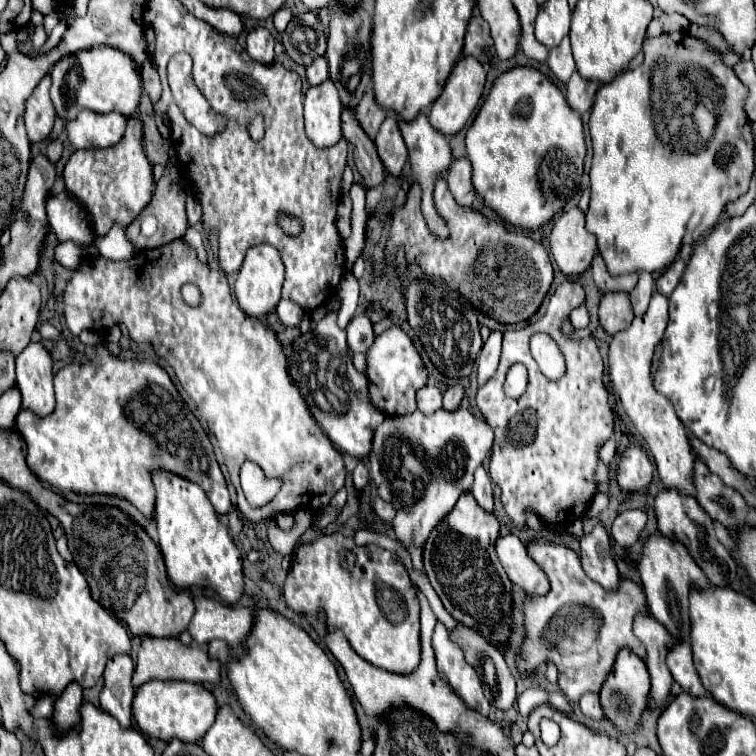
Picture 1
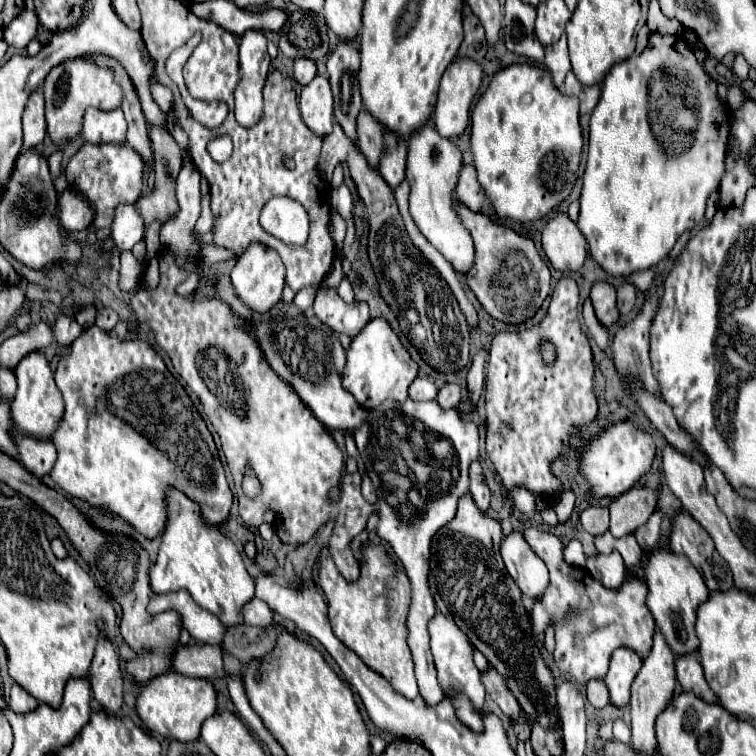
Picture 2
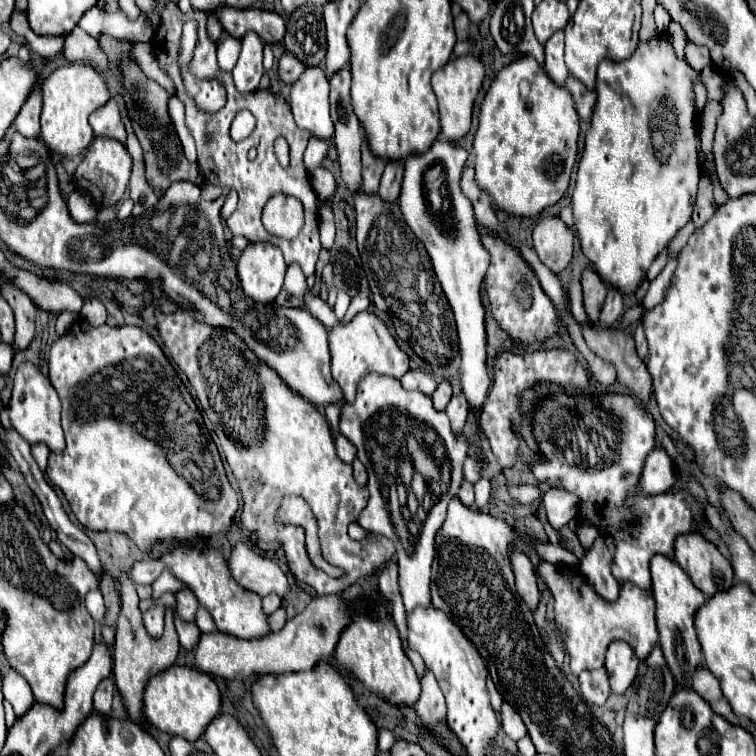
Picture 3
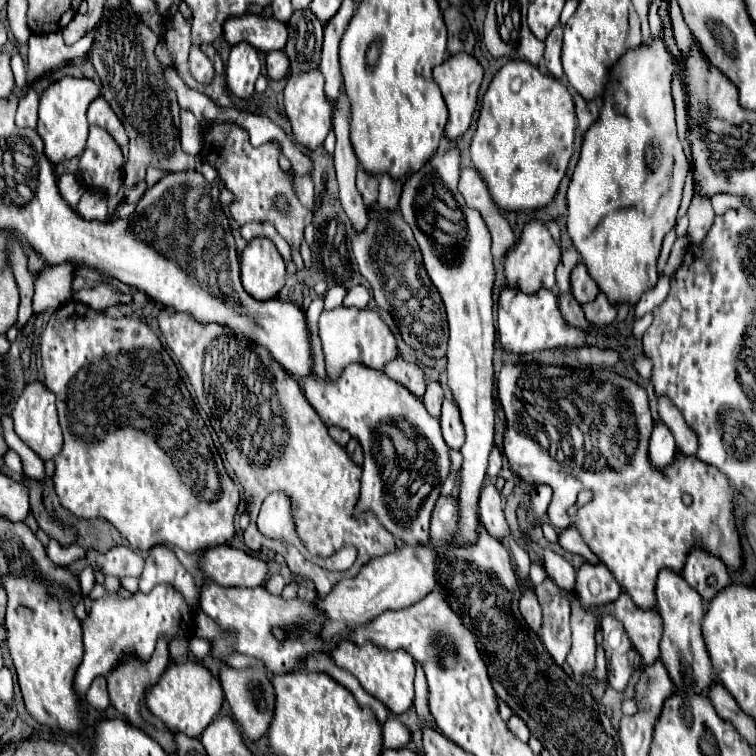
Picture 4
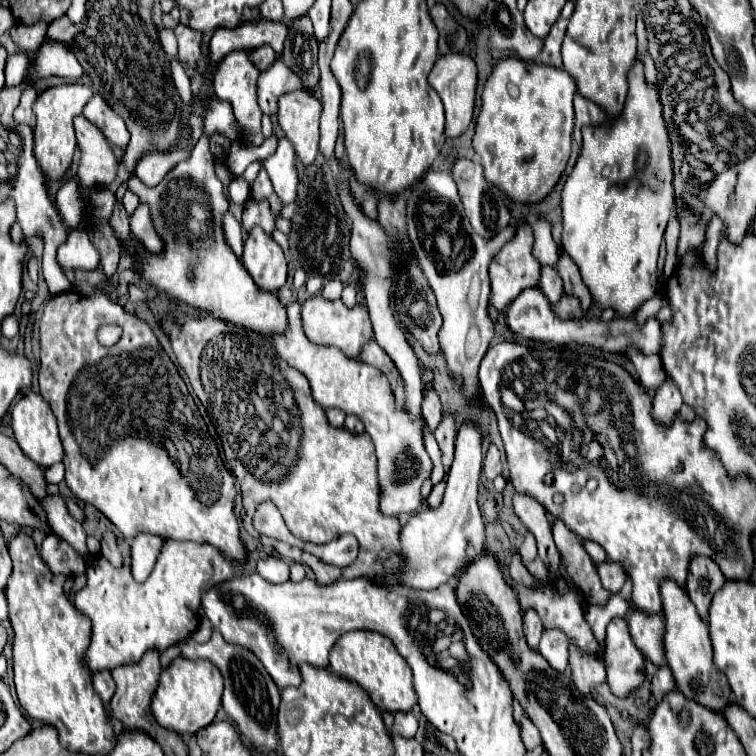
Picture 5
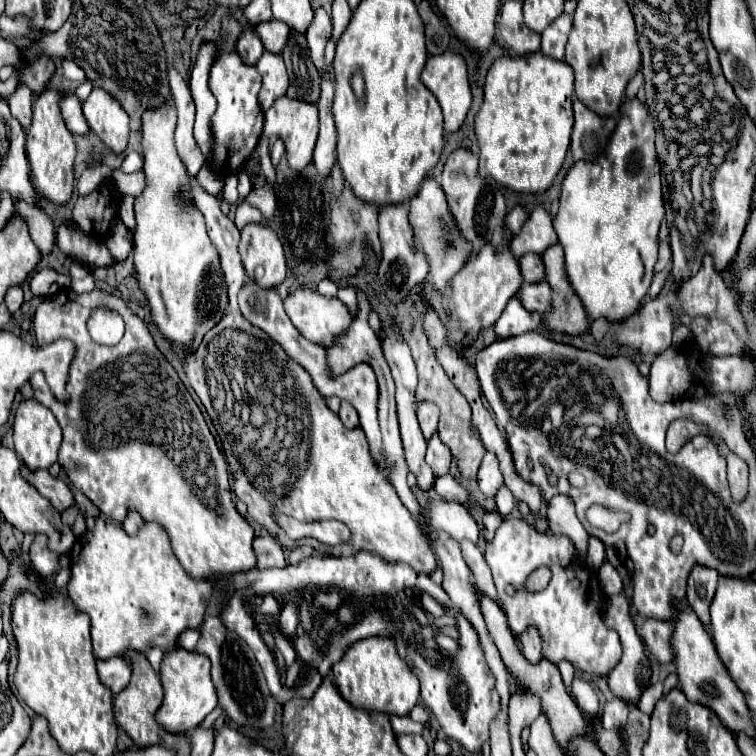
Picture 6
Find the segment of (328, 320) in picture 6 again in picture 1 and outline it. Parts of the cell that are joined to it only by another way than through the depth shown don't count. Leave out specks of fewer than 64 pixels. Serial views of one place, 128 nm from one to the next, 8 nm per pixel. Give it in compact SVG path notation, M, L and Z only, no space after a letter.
M390 326L378 334L366 352L366 378L368 398L372 404L386 414L408 414L412 412L412 396L428 380L428 372L406 332L400 326Z

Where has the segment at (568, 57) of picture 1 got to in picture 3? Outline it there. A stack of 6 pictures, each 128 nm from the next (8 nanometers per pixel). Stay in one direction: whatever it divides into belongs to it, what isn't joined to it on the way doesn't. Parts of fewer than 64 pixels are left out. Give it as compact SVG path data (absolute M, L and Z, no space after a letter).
M562 30L554 32L544 46L546 46L546 64L544 64L544 70L546 70L546 74L558 86L564 86L564 82L568 78L568 68L564 64L564 32Z

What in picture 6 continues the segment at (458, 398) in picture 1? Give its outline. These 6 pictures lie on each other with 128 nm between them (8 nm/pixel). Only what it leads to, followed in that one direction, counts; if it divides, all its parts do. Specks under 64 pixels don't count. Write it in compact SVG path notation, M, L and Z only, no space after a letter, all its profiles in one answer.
M420 402L418 408L416 408L416 416L418 416L418 424L420 424L420 430L422 430L424 438L430 440L432 434L436 432L436 426L438 426L438 408L436 408L436 404Z

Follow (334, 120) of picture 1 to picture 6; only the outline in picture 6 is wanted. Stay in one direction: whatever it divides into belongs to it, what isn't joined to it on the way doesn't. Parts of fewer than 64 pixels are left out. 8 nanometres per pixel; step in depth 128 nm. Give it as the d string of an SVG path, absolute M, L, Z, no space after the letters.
M280 96L270 110L264 112L264 134L278 136L286 146L288 166L292 170L306 168L312 160L312 152L318 136L318 112L314 104L300 104L300 100L288 100L288 96Z

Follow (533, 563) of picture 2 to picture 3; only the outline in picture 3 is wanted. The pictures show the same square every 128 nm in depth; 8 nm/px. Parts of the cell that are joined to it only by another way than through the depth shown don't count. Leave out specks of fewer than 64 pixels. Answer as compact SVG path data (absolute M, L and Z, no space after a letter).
M510 552L510 560L512 560L514 574L516 574L516 590L520 598L524 600L524 604L534 612L540 602L540 590L538 590L532 562L522 552Z

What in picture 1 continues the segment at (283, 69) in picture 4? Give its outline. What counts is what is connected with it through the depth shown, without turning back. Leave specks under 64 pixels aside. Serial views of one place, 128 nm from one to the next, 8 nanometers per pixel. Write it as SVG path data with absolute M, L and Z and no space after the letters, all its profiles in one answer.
M318 56L310 66L306 66L306 80L310 86L318 86L328 80L328 62L326 58Z

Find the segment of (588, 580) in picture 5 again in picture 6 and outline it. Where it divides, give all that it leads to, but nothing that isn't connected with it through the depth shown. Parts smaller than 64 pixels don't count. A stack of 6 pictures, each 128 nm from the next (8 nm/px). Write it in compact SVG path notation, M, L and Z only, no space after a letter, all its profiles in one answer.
M556 494L550 502L548 502L548 524L552 532L560 532L564 536L568 536L578 552L582 554L582 558L586 556L586 548L588 548L588 532L584 530L584 526L580 524L580 520L576 518L574 512L574 502L570 496L566 494Z

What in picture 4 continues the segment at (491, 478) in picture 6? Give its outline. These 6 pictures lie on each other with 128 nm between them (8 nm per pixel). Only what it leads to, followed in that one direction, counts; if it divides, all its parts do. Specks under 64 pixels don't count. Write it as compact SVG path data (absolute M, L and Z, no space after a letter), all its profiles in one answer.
M496 446L493 447L489 456L488 472L486 472L490 478L496 478L498 476L498 472L500 472L502 467L502 459L501 449Z

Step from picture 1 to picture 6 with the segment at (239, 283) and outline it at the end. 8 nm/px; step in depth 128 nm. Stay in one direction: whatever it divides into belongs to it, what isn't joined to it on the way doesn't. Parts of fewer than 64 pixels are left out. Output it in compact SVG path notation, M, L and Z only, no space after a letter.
M248 224L240 234L240 256L246 274L262 288L278 286L286 278L286 258L276 232L268 224Z

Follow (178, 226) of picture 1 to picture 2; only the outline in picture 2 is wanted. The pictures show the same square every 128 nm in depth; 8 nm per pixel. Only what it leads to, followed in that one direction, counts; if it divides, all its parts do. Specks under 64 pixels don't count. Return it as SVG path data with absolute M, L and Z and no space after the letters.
M150 124L148 126L148 136L150 136L150 146L152 146L152 154L154 154L154 190L144 194L138 202L136 202L136 208L140 210L142 218L146 224L150 224L152 220L166 220L168 216L172 216L174 212L178 212L178 202L176 202L176 190L174 190L174 184L176 184L176 176L182 168L182 152L178 148L178 144L174 142L174 138L168 134L168 130L164 126L156 126L156 124Z

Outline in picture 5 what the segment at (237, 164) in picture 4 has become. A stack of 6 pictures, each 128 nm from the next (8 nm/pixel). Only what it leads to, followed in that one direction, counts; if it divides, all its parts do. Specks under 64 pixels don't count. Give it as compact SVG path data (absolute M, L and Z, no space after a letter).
M260 170L258 178L254 180L254 184L252 184L252 198L256 198L256 200L266 198L266 200L270 202L270 206L272 206L274 216L280 216L280 206L282 206L282 202L280 202L280 198L276 196L276 192L274 192L274 188L272 188L272 184L270 184L270 178L268 178L268 174L266 174L266 170Z

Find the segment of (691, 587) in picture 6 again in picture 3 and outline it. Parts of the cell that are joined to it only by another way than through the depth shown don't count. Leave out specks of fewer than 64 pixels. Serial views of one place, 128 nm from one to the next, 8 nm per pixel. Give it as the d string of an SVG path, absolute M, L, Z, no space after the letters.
M698 532L676 538L674 558L678 566L690 576L694 586L700 588L708 598L712 598L716 592L728 590L734 584L730 562L710 540Z

